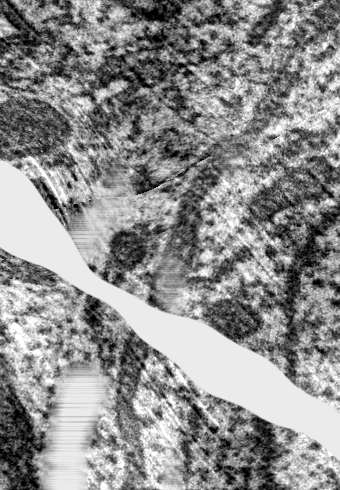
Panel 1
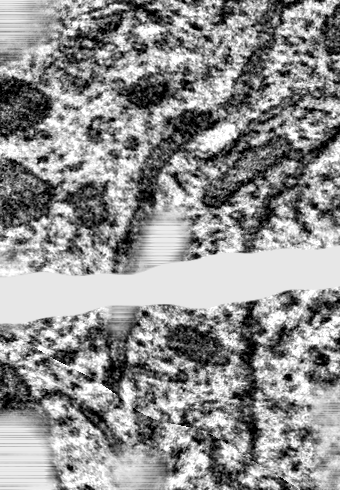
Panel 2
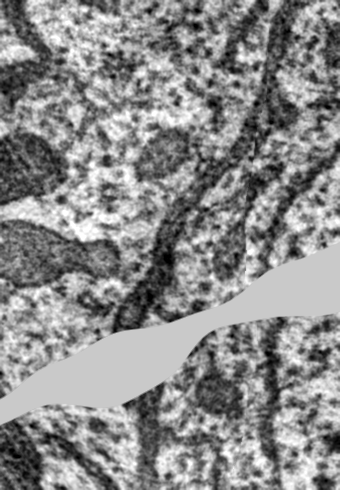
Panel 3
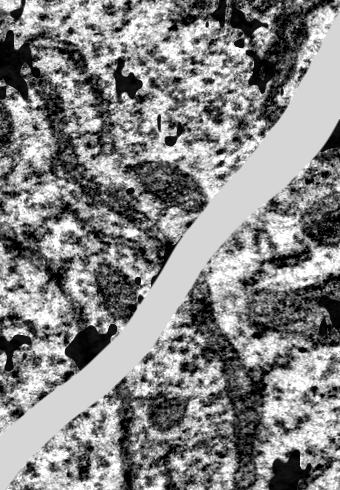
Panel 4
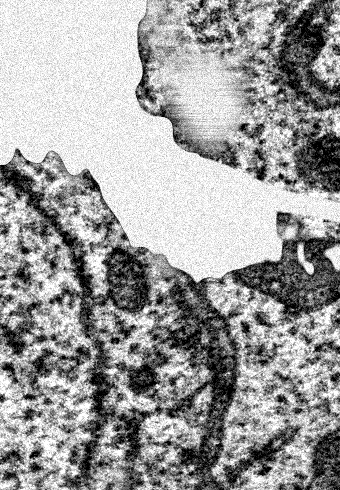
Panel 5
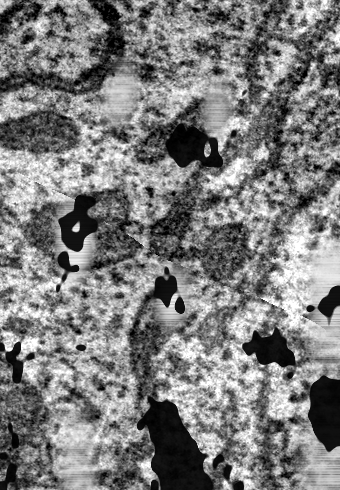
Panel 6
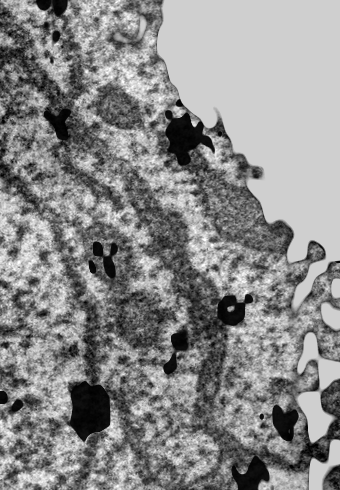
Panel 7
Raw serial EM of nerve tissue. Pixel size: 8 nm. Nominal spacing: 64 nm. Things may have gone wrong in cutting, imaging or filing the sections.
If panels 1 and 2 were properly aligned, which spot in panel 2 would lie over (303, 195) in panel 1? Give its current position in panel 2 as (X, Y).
(265, 168)

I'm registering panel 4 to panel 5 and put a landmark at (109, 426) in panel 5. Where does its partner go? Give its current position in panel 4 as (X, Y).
(144, 468)

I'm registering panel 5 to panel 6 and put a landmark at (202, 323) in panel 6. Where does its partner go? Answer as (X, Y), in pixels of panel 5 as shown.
(170, 351)

